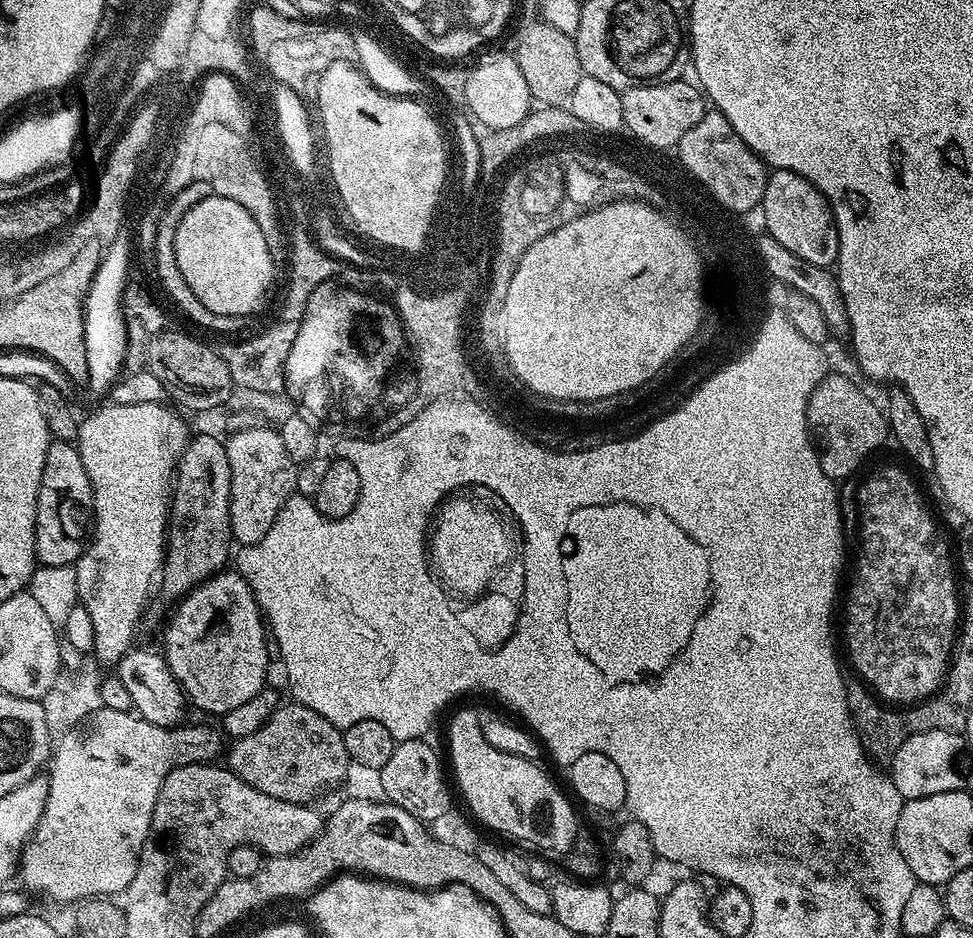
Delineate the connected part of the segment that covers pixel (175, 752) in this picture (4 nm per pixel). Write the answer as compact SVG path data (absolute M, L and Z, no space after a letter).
M102 707L90 713L70 730L66 738L54 744L46 768L46 810L42 810L42 818L38 818L38 826L20 854L19 883L29 893L41 892L46 899L69 906L89 900L91 896L112 898L123 893L136 876L140 851L148 837L152 811L166 774L178 766L215 761L220 747L221 752L225 747L224 743L221 729L211 728L208 724L188 722L183 726L163 728L146 722L132 710L123 712Z

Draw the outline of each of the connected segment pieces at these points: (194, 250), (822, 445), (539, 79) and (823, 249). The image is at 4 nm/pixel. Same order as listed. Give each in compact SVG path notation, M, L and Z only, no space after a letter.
M212 195L198 202L182 218L177 228L176 252L178 269L189 283L189 287L197 295L208 310L220 315L240 315L251 317L252 312L260 308L268 287L272 284L272 255L266 246L266 238L262 238L260 223L236 201L230 198Z
M825 375L808 400L808 426L818 445L822 470L834 482L841 482L871 452L876 452L889 439L886 412L848 376Z
M541 20L526 25L518 38L514 55L533 101L542 106L569 103L583 76L575 39Z
M778 168L768 173L766 190L764 191L764 224L767 235L773 236L779 244L786 246L790 254L798 254L798 258L806 258L806 262L814 262L814 266L831 269L838 258L838 230L836 221L832 218L832 208L827 198L812 185L806 178L794 174L785 168Z

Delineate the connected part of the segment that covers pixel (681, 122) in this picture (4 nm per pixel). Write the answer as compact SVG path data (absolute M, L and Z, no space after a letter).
M681 78L674 82L665 84L655 84L654 86L634 86L626 88L620 92L622 98L622 118L624 128L636 140L641 140L648 148L668 148L675 149L676 143L690 130L690 126L697 125L706 111L706 97L695 83L687 84L687 79Z

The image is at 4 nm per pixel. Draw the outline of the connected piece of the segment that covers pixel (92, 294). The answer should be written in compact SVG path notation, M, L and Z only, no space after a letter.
M120 230L108 250L101 255L99 268L84 306L86 326L87 389L104 395L121 375L128 341L127 321L123 307L124 290L128 284L128 262L130 260L130 238L128 230Z

